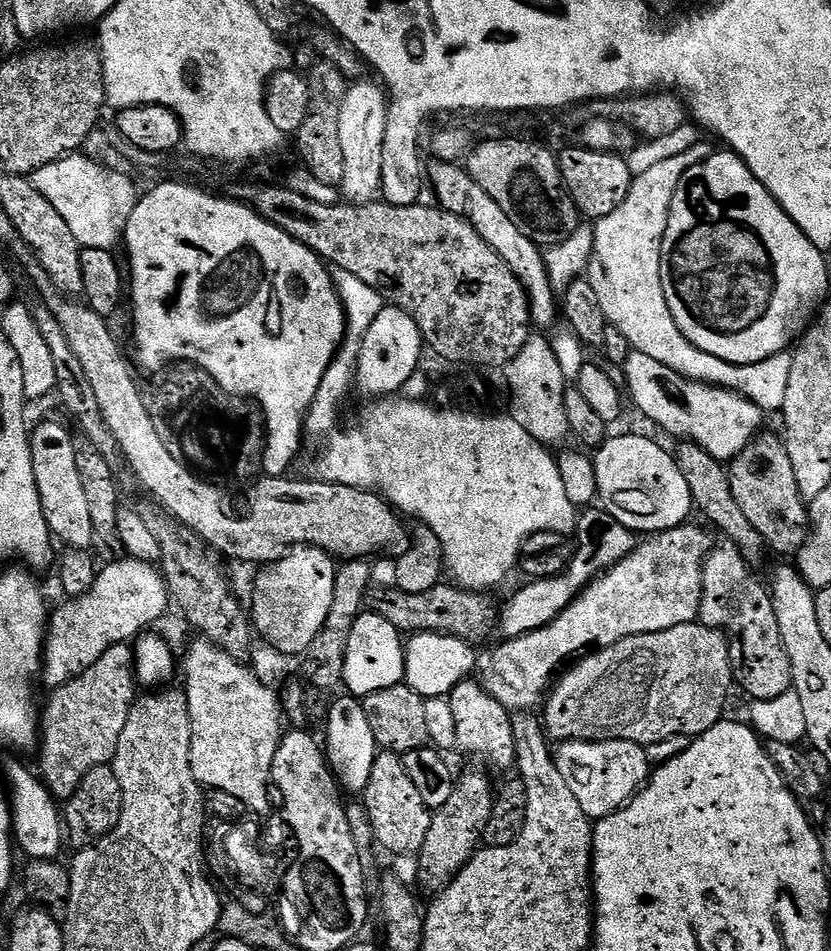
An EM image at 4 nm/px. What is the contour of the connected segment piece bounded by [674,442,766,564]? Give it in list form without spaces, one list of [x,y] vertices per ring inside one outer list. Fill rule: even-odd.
[[[684,442],[679,446],[681,448],[675,449],[674,455],[686,478],[686,486],[690,486],[695,511],[701,512],[718,531],[724,532],[720,534],[723,534],[735,545],[745,561],[749,564],[760,561],[764,552],[766,553],[764,539],[758,534],[758,530],[754,529],[754,526],[750,526],[746,514],[742,514],[742,510],[738,507],[738,502],[734,502],[734,494],[730,490],[728,468],[696,444]]]

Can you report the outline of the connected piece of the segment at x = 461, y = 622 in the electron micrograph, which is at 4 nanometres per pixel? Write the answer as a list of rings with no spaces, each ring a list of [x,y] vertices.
[[[439,582],[424,593],[407,593],[395,586],[389,588],[369,587],[364,595],[364,608],[378,614],[397,628],[401,634],[417,632],[441,632],[443,636],[453,636],[467,640],[469,644],[479,645],[479,640],[487,638],[498,628],[498,604],[491,600],[491,595],[480,590],[469,590],[463,586],[455,588],[452,584]]]

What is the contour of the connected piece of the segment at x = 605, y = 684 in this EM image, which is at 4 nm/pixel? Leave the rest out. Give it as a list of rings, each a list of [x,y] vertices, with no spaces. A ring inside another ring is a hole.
[[[699,622],[622,638],[609,648],[601,648],[588,655],[580,658],[585,660],[577,659],[577,664],[554,684],[547,697],[548,705],[547,700],[543,705],[542,723],[553,741],[629,740],[647,746],[665,743],[675,736],[695,738],[720,723],[725,715],[728,691],[734,688],[728,637],[721,629],[707,628]]]

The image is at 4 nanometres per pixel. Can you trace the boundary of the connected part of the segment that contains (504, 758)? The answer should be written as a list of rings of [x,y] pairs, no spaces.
[[[476,678],[463,680],[454,686],[446,699],[452,711],[455,747],[460,747],[468,756],[481,756],[496,768],[511,769],[516,762],[516,743],[509,709],[497,702],[491,691],[487,687],[484,689]]]

